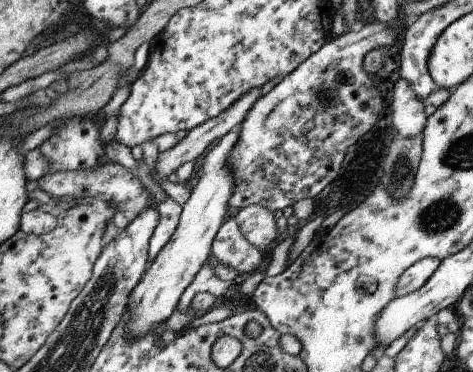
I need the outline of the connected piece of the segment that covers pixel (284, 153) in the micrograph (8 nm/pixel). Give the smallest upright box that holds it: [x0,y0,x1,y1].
[229,16,406,213]

